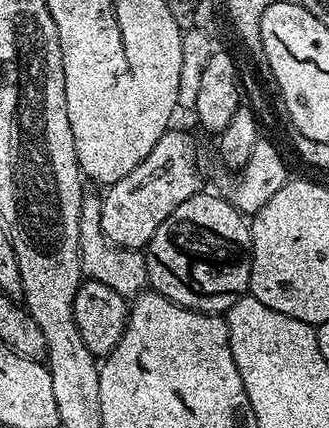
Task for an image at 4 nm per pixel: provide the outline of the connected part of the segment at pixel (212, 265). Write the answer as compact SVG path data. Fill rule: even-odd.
M195 193L154 231L144 253L146 281L183 309L224 315L250 289L252 230L245 214L227 196Z

